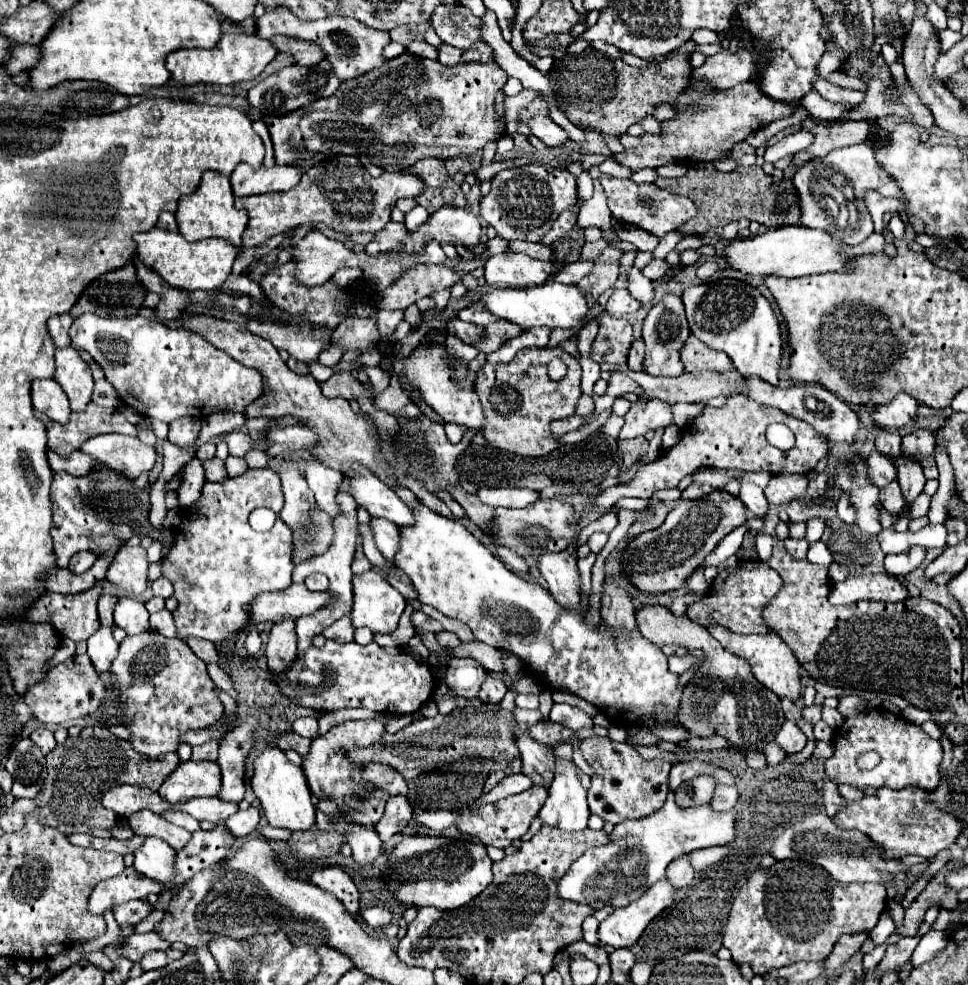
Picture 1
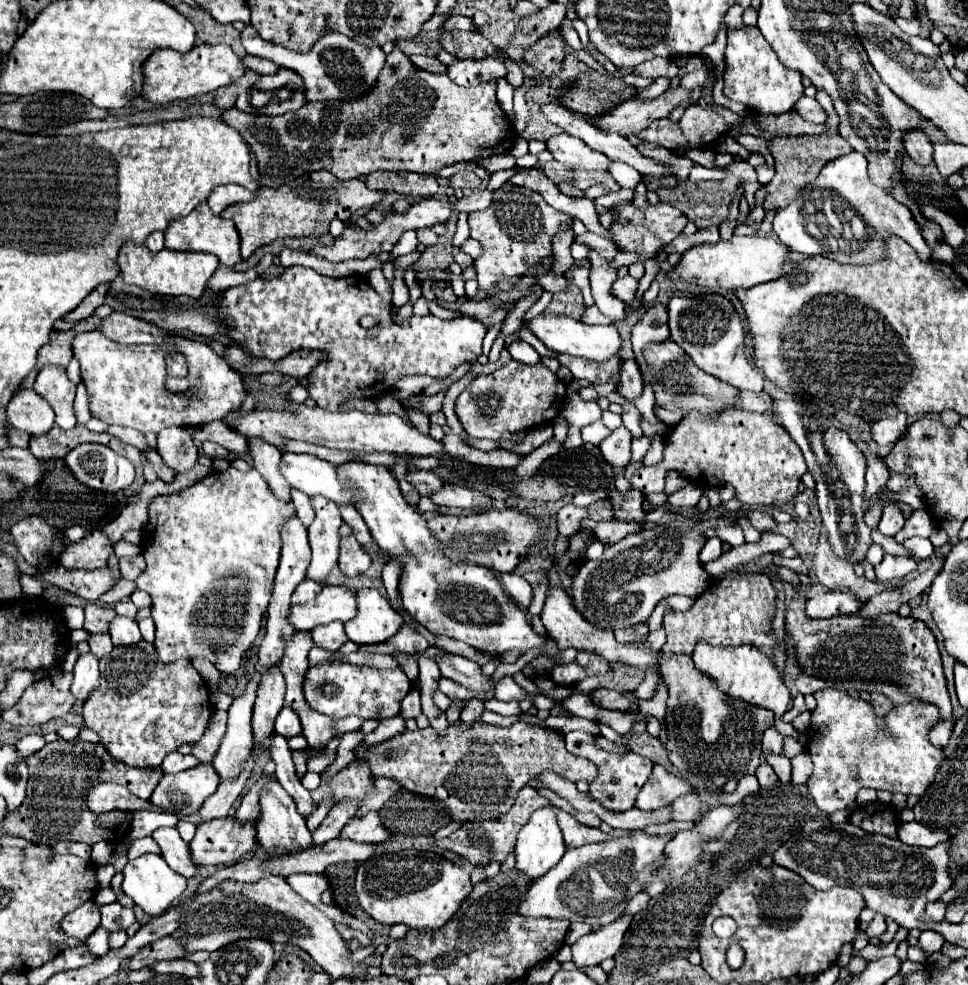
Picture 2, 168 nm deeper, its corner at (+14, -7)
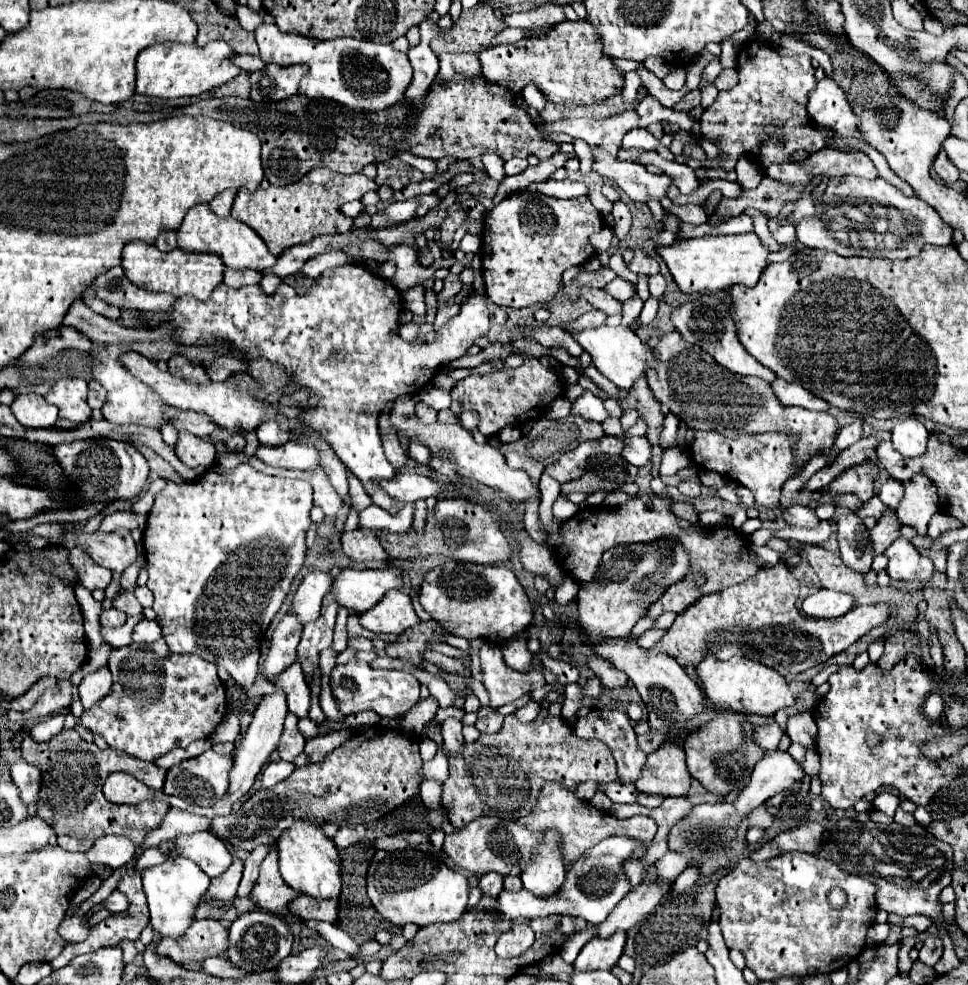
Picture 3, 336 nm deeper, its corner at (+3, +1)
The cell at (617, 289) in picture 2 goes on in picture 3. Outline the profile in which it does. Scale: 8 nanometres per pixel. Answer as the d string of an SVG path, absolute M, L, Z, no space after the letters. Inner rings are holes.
M615 278L613 282L609 282L607 286L605 286L605 290L613 296L613 298L617 298L617 300L627 300L627 298L631 298L633 294L635 294L635 284L633 282L629 282L629 280L623 280L623 278Z

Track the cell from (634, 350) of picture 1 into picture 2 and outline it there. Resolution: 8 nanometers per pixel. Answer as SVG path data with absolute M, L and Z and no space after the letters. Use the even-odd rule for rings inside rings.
M626 360L620 372L620 386L618 392L626 398L626 400L634 400L634 364L636 360Z

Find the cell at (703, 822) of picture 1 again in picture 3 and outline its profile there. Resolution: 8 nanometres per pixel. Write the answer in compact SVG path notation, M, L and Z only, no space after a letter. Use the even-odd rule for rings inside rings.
M611 836L595 844L585 852L585 856L577 858L567 874L563 886L551 894L551 896L535 896L529 890L519 892L507 892L503 890L499 894L497 912L503 918L539 918L539 916L551 916L551 914L569 914L569 916L581 916L589 924L601 924L613 908L621 902L621 898L631 890L631 882L623 872L623 862L633 858L633 854L641 848L647 848L641 840L633 840L627 836Z

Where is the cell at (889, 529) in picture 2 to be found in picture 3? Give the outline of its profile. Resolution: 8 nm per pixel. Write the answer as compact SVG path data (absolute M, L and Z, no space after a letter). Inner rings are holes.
M885 514L883 518L879 518L877 526L871 530L871 536L873 536L873 548L875 548L875 554L881 554L889 548L889 544L901 536L901 526L903 522L893 514Z

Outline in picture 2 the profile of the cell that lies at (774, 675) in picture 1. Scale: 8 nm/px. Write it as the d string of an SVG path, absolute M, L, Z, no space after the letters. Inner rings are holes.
M700 642L692 654L694 666L708 674L708 678L718 684L718 690L724 692L728 698L738 698L742 702L754 704L758 708L772 710L776 718L782 718L782 714L788 710L790 704L790 692L782 682L780 672L776 670L774 662L764 656L754 646L738 646L738 648L722 648L722 646L710 646L706 642Z

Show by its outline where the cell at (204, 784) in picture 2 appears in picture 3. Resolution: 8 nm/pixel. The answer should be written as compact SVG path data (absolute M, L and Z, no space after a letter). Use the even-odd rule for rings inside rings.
M207 750L205 754L201 754L197 758L185 760L181 764L169 768L163 792L171 794L171 796L179 796L197 806L213 806L227 792L231 768L233 768L233 756L221 756L213 750Z

